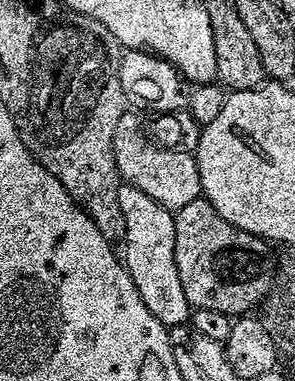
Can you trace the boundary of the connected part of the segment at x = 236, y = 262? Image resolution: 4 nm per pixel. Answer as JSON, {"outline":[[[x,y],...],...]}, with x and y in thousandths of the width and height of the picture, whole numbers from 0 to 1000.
{"outline":[[[685,512],[654,522],[654,533],[627,533],[627,543],[590,551],[590,564],[586,659],[600,680],[600,722],[614,722],[614,753],[627,761],[627,785],[641,785],[651,814],[837,827],[861,814],[851,811],[861,801],[878,806],[902,793],[939,724],[932,727],[932,675],[915,654],[922,646],[895,625],[861,622],[844,606],[817,606],[790,596],[790,585],[749,575],[749,564],[736,564],[729,546]]]}

